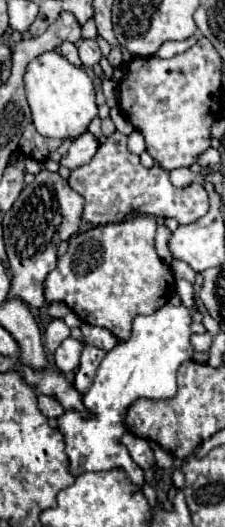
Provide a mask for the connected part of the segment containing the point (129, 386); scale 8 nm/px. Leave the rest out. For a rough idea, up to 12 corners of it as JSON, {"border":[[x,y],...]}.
{"border":[[192,309],[138,315],[102,359],[84,419],[66,411],[70,473],[144,471],[120,443],[140,397],[176,395],[192,359]]}

